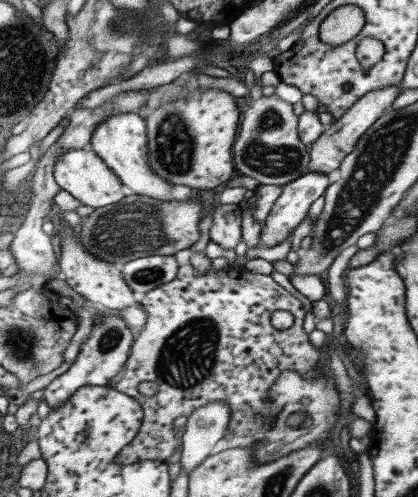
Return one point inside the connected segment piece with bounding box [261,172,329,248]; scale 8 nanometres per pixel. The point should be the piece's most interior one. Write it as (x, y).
(291, 208)

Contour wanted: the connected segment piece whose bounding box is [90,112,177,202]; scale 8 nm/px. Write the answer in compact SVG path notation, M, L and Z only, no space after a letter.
M121 112L113 114L105 122L101 122L99 128L95 128L93 138L91 138L90 147L121 177L124 184L130 192L143 196L151 196L157 200L177 200L173 196L173 183L161 177L159 173L153 171L149 163L149 137L148 123L146 119L141 118L137 112Z

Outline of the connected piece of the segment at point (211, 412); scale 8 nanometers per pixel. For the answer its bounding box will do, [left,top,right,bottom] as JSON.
[180,400,232,472]

